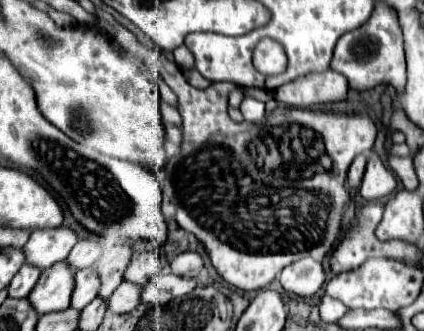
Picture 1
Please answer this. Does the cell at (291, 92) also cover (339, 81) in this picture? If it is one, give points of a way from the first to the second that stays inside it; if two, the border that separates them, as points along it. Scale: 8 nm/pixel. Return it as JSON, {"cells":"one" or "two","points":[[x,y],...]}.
{"cells":"one","points":[[314,83]]}

